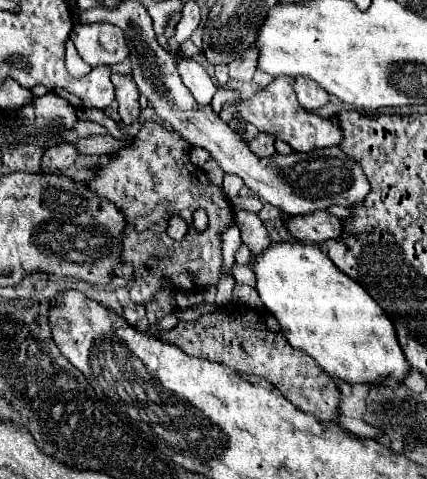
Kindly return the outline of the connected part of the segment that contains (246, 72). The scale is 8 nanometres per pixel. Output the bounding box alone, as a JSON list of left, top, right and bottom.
[228,47,258,81]

